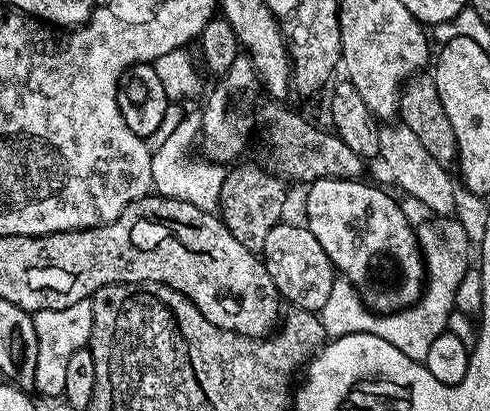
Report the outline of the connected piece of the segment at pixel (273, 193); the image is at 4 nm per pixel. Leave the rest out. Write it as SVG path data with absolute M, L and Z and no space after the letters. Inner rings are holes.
M229 170L222 183L220 191L220 205L218 208L220 218L226 223L227 229L244 247L252 253L259 254L263 252L265 241L270 231L281 222L281 217L286 205L285 184L265 170L256 171L233 171Z

